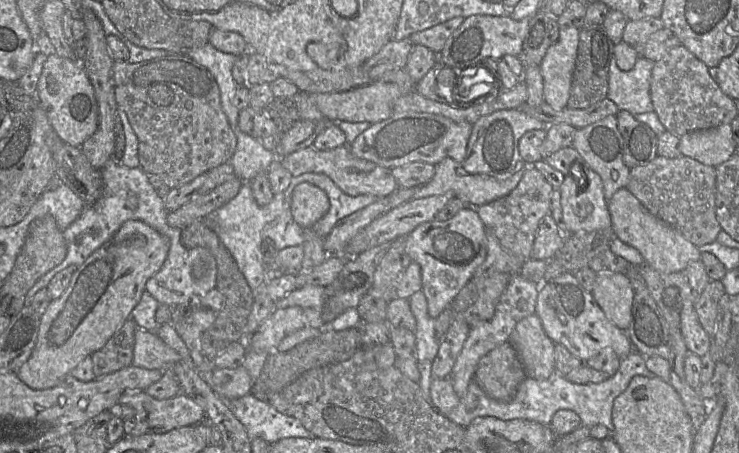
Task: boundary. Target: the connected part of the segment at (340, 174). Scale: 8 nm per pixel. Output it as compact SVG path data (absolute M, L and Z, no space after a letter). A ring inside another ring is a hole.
M345 145L332 150L317 150L313 146L280 157L281 164L293 177L305 173L322 173L330 177L333 182L347 195L359 196L369 194L384 198L393 194L399 187L391 173L391 169L384 168L373 162L356 157Z

